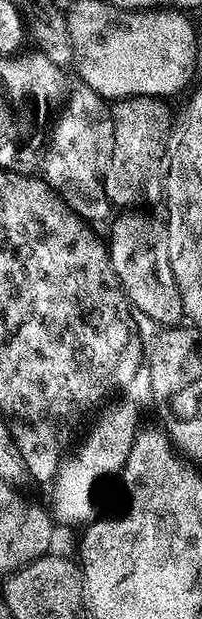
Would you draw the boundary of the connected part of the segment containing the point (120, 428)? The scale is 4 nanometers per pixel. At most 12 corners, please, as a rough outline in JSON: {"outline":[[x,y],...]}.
{"outline":[[112,403],[51,480],[58,524],[88,524],[97,482],[116,476],[139,433]]}

